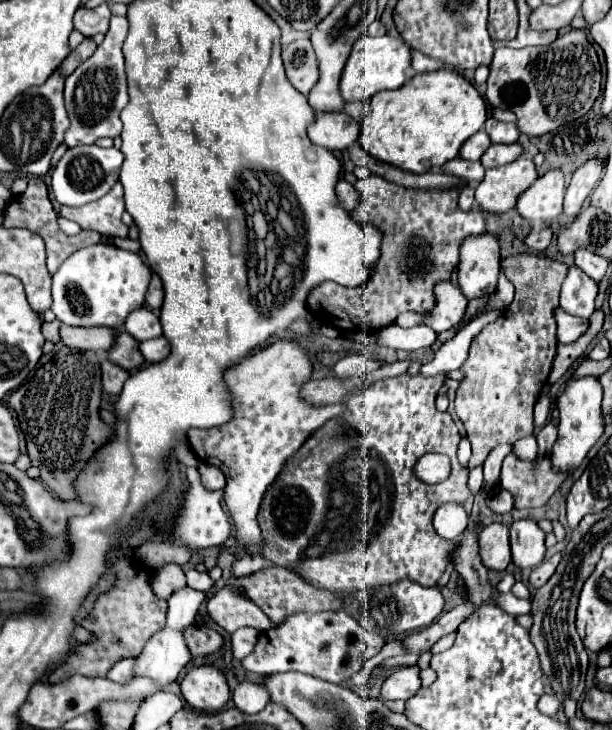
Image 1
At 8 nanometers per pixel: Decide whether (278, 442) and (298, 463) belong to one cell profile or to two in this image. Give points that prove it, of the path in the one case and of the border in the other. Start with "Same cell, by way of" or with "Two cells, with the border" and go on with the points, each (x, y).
Two cells, with the border (261, 503), (265, 497), (265, 492), (283, 471), (287, 460), (293, 454), (296, 454), (299, 448), (319, 428), (323, 427), (325, 422), (332, 419)

